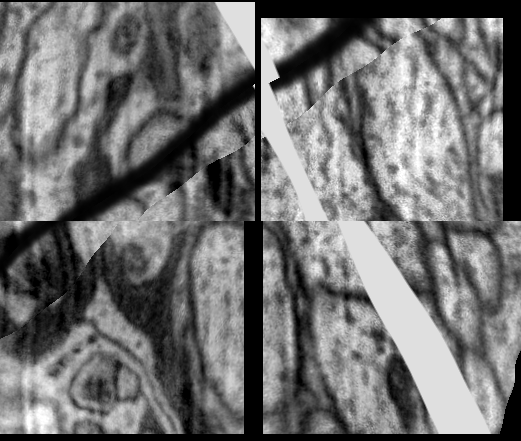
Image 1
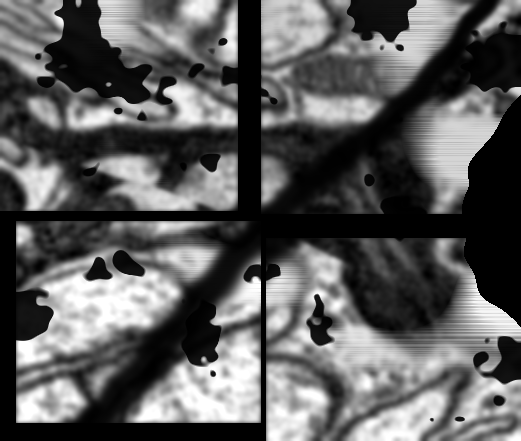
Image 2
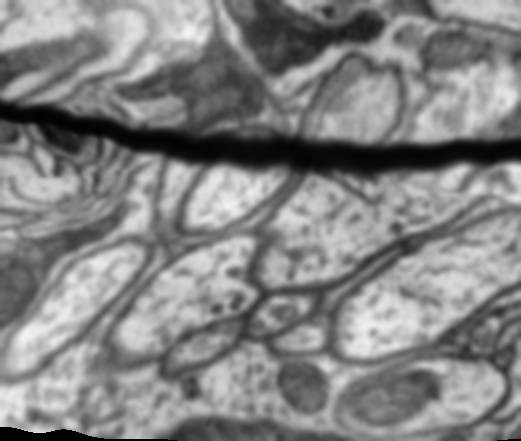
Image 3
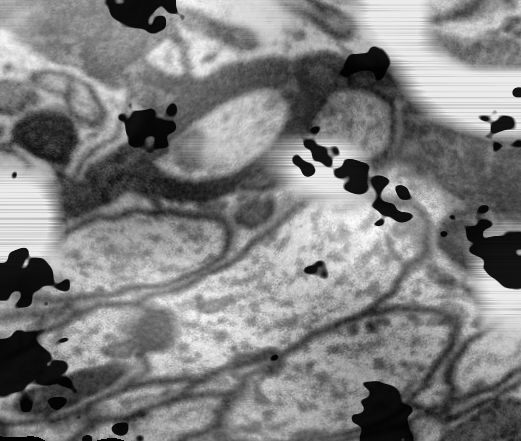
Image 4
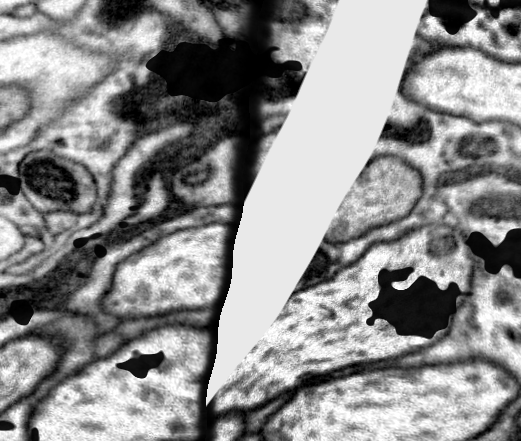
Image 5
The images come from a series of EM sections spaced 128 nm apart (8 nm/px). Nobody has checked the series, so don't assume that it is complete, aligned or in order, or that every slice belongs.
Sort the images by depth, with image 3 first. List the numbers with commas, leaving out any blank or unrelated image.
3, 5, 1, 4, 2

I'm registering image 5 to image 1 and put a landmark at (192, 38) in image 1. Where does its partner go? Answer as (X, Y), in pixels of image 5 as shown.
(470, 201)

